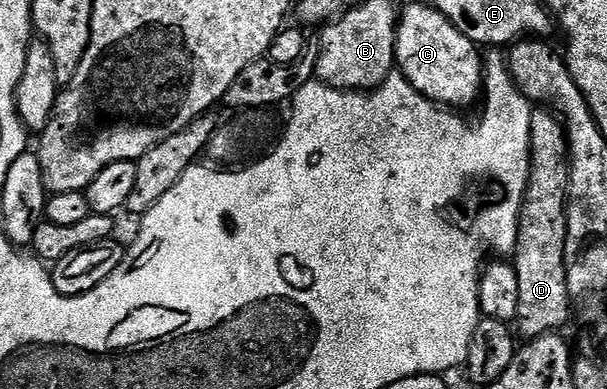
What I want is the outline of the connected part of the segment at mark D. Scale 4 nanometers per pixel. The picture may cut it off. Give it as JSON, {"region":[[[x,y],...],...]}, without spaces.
{"region":[[[537,106],[530,117],[530,173],[528,174],[528,188],[524,194],[524,204],[520,210],[520,232],[518,233],[516,250],[514,252],[514,266],[518,273],[518,313],[514,323],[519,334],[525,340],[537,339],[543,335],[551,335],[561,330],[560,326],[568,319],[568,286],[566,285],[566,233],[568,232],[568,178],[570,177],[570,165],[568,164],[568,138],[564,132],[564,120],[552,110],[551,107]]]}

